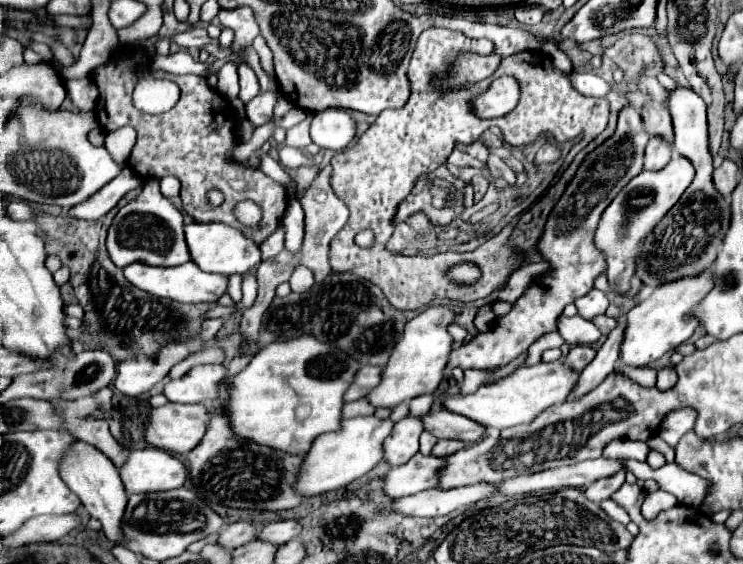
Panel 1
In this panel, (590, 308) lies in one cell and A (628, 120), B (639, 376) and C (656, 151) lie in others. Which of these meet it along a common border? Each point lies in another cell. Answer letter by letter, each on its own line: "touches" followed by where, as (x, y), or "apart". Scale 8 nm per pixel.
A: touches (583, 294)
B: apart
C: apart

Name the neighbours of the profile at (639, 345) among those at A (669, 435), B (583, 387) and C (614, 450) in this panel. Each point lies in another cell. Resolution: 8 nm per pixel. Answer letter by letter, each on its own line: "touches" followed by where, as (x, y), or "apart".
A: apart
B: touches (620, 342)
C: apart

